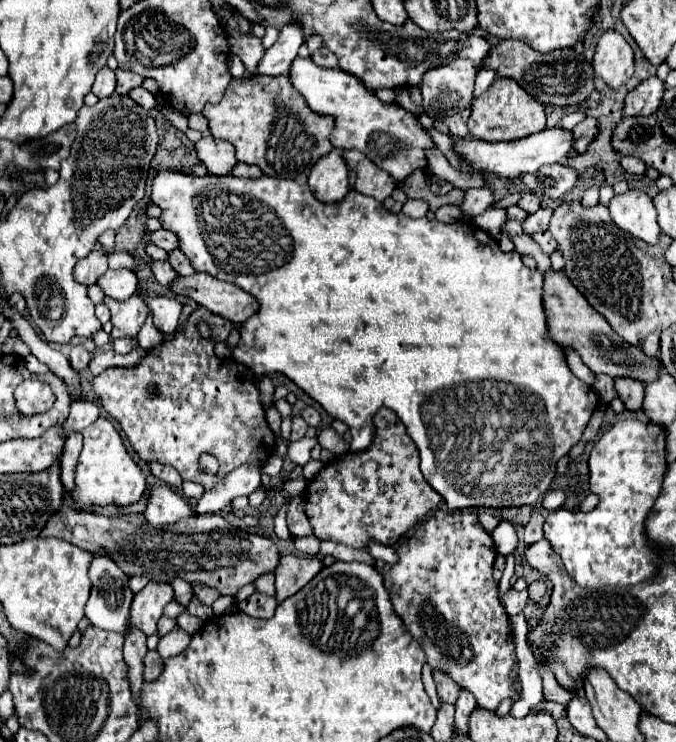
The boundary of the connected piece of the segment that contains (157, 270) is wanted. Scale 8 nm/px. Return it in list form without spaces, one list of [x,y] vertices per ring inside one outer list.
[[[151,261],[149,267],[151,267],[151,273],[153,273],[155,281],[161,283],[161,285],[165,285],[165,287],[167,287],[167,285],[171,283],[171,279],[177,275],[167,261]]]

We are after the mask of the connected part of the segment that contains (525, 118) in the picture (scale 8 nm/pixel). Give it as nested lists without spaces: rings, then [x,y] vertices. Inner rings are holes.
[[[495,79],[491,87],[471,103],[471,117],[467,121],[469,133],[481,141],[515,141],[545,129],[545,111],[539,101],[535,101],[527,91],[523,91],[515,81]]]

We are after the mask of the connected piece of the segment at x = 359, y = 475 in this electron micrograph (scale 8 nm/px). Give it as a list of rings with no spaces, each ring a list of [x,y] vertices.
[[[379,409],[373,417],[373,423],[375,439],[365,451],[347,453],[329,461],[305,489],[305,513],[311,521],[315,537],[321,541],[335,541],[355,549],[365,549],[371,541],[393,545],[441,503],[441,495],[423,479],[423,473],[419,471],[419,449],[407,435],[399,417],[391,409]]]

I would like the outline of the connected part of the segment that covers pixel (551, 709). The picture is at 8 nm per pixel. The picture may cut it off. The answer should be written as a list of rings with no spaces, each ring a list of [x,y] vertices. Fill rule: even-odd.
[[[545,703],[545,705],[537,705],[537,707],[531,709],[531,713],[539,713],[539,711],[547,711],[555,719],[559,719],[559,717],[565,715],[565,707],[563,705],[555,705],[555,703]]]

